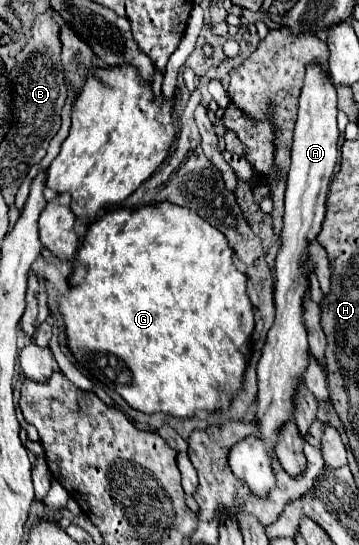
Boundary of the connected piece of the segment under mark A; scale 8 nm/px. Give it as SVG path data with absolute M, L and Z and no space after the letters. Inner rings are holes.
M307 63L303 89L299 95L299 117L293 131L291 145L291 167L287 177L285 191L285 227L281 233L281 251L277 255L275 271L275 323L267 333L267 343L263 347L263 355L257 363L259 377L259 393L257 393L257 425L261 431L261 439L247 437L231 449L229 467L233 473L245 481L251 491L259 497L265 497L273 487L273 471L269 461L269 451L275 449L275 441L279 437L281 425L293 417L293 397L299 379L303 377L309 345L307 345L307 329L303 325L303 295L305 295L305 277L303 263L307 263L307 245L309 239L315 239L321 231L321 223L325 219L325 203L329 193L329 183L335 173L337 157L339 157L339 129L337 129L337 93L335 85L329 79L327 71L321 63Z

